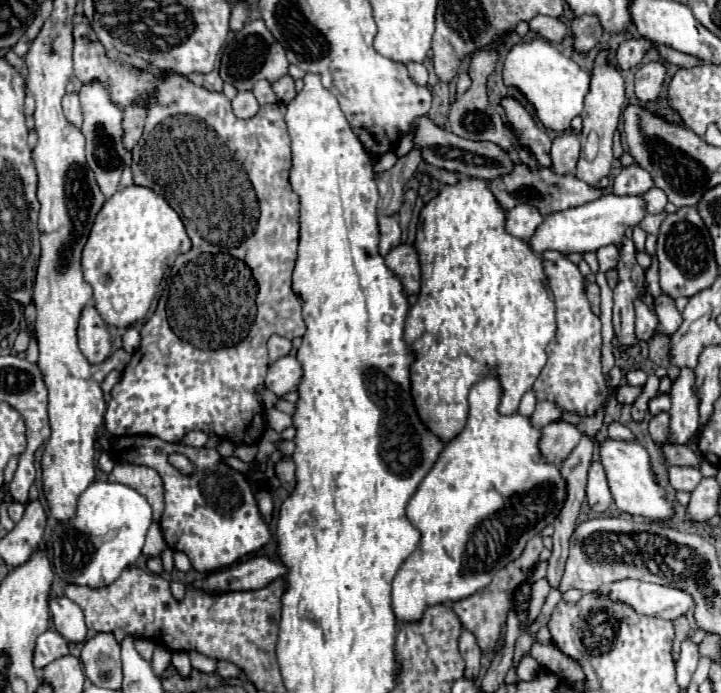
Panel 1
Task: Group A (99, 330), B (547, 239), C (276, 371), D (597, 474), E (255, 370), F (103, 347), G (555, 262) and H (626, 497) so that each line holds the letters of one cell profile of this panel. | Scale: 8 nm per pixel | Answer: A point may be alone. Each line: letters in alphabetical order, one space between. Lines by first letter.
A F
B
C
D
E
G
H

